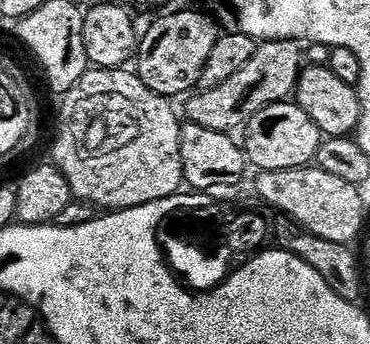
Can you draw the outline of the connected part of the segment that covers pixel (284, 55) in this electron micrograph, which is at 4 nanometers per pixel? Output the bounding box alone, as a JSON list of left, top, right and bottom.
[184,42,303,132]

